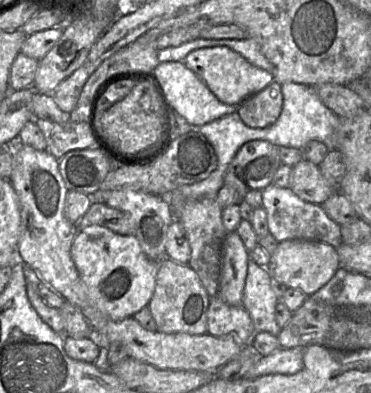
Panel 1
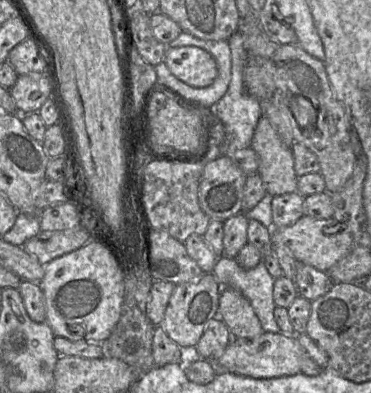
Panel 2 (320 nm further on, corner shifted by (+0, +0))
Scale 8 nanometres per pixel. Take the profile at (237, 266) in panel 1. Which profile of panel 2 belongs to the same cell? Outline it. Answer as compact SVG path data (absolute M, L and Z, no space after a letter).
M222 287L217 314L233 337L252 339L264 332L250 302L233 288Z

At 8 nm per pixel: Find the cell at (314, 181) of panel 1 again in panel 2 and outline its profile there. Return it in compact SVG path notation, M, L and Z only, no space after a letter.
M264 116L256 125L251 148L259 157L257 173L268 194L278 196L297 192L298 176L291 147L282 142Z

